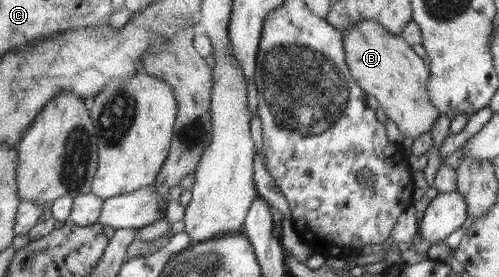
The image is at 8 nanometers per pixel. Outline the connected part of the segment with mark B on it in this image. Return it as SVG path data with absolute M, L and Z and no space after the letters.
M359 20L345 28L342 40L345 63L353 79L366 94L375 97L404 137L416 139L429 132L440 113L429 101L426 92L429 68L412 46L375 20Z

